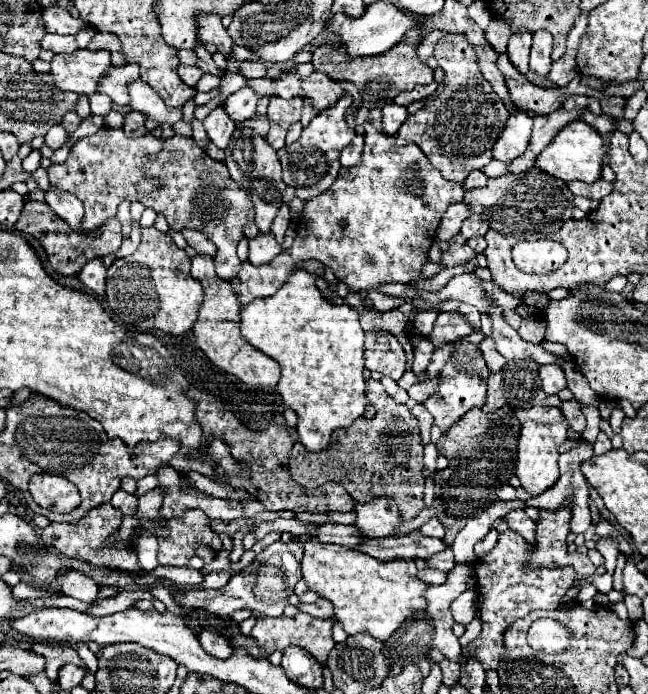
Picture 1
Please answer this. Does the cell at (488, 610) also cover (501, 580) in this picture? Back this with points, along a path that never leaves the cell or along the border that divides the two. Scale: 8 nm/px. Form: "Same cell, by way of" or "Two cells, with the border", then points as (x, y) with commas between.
Same cell, by way of (493, 595)

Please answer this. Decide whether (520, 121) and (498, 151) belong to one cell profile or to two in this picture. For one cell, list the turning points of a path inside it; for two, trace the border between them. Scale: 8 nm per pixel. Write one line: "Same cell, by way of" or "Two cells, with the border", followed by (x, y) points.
Same cell, by way of (514, 138)

